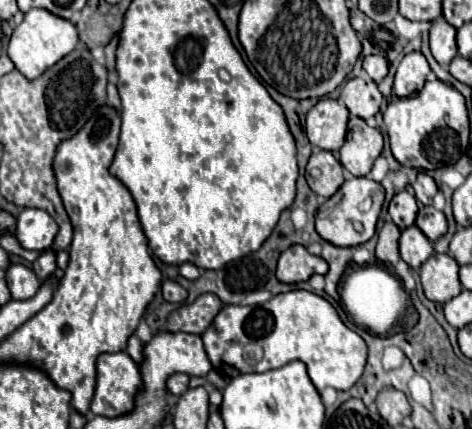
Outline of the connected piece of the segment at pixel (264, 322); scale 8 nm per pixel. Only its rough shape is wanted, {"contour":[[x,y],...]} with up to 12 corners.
{"contour":[[306,290],[226,306],[202,340],[226,378],[306,364],[348,390],[366,342]]}

